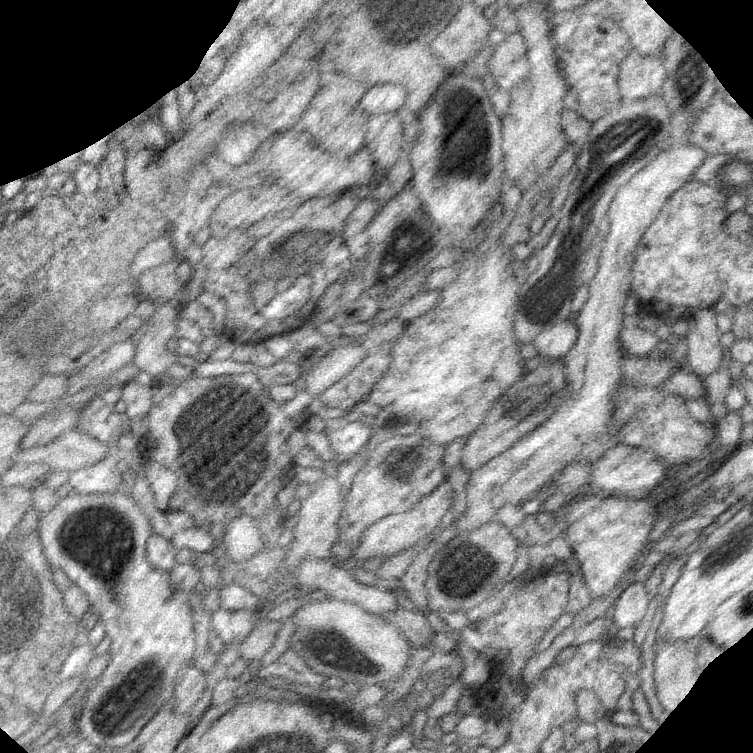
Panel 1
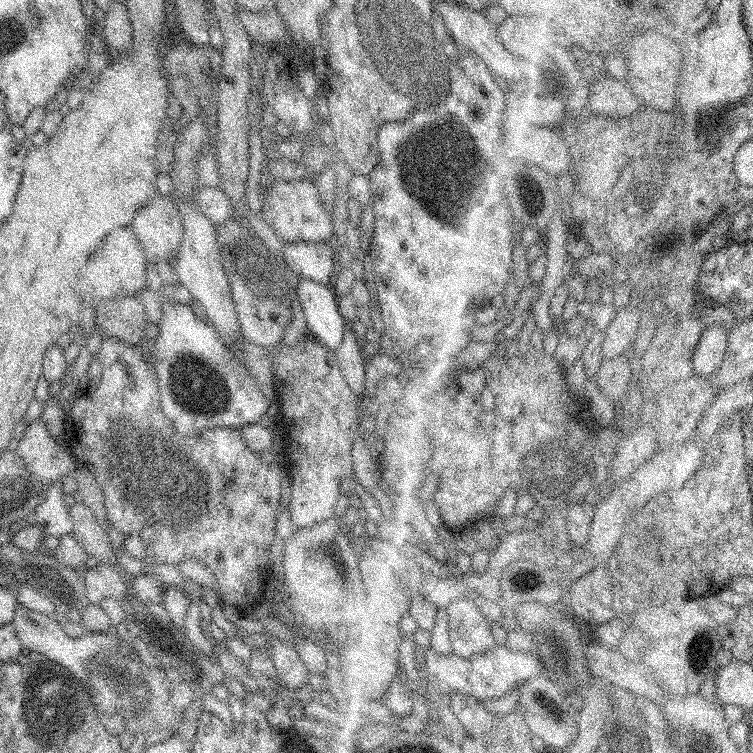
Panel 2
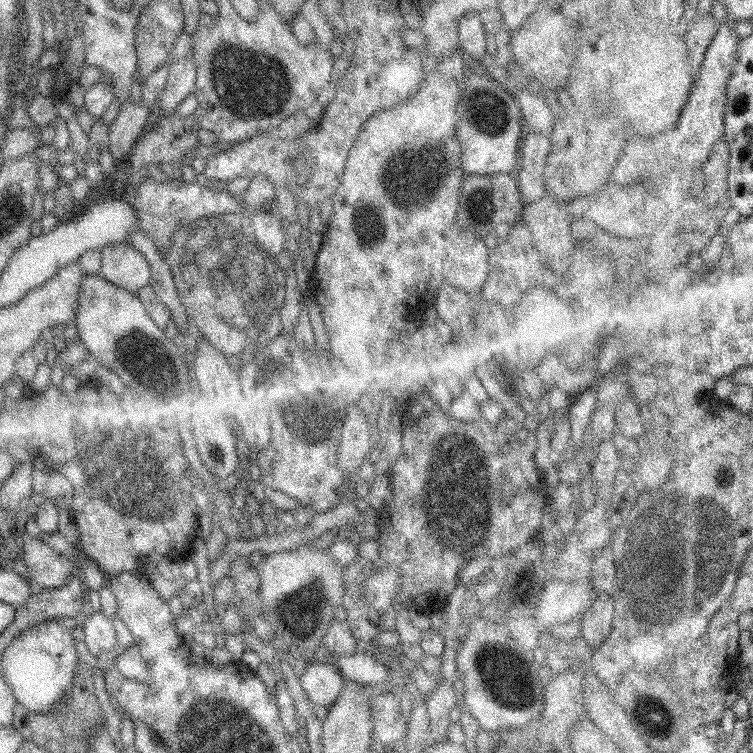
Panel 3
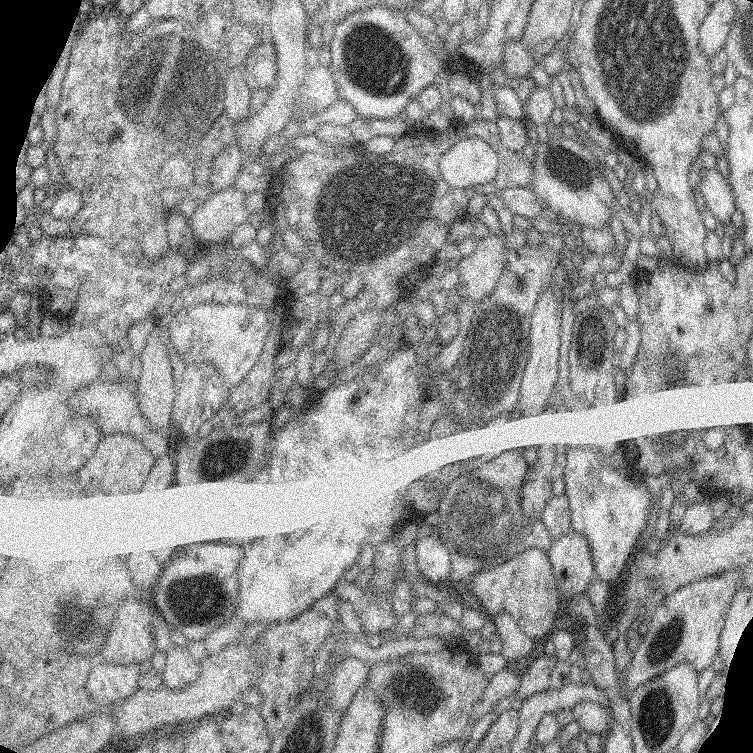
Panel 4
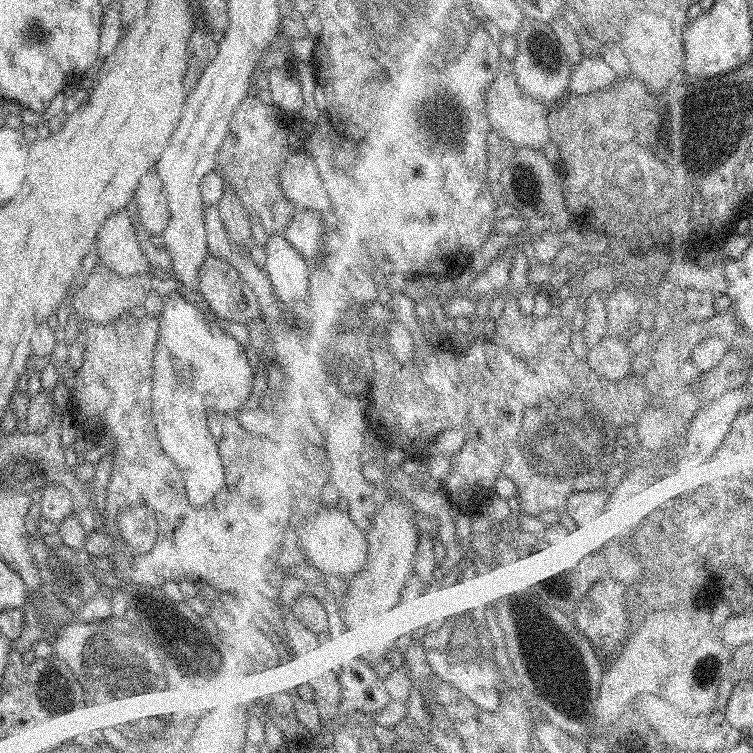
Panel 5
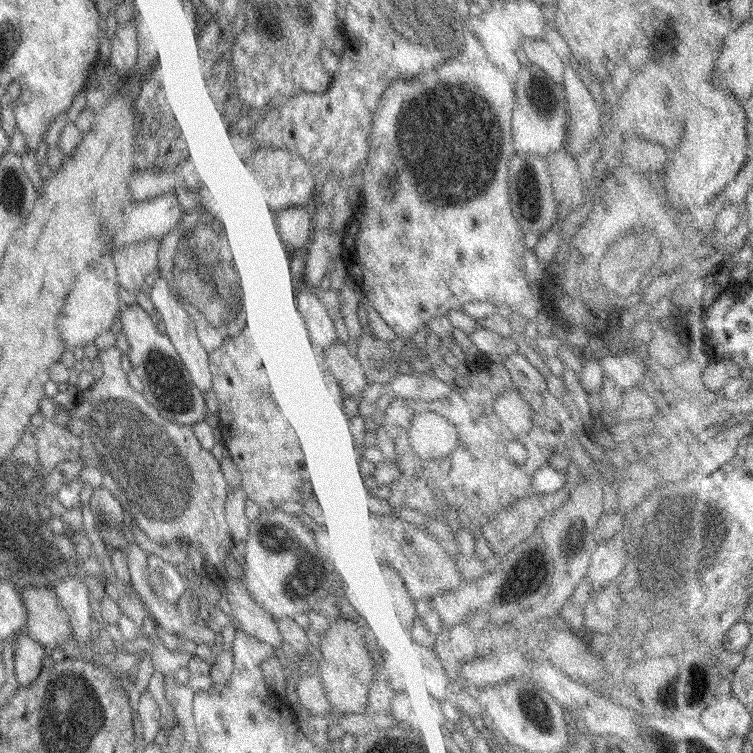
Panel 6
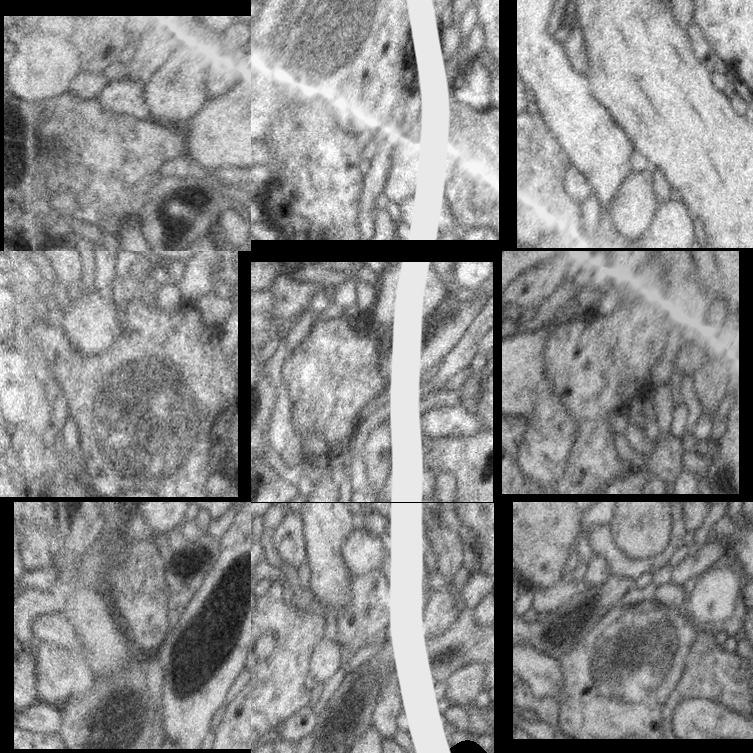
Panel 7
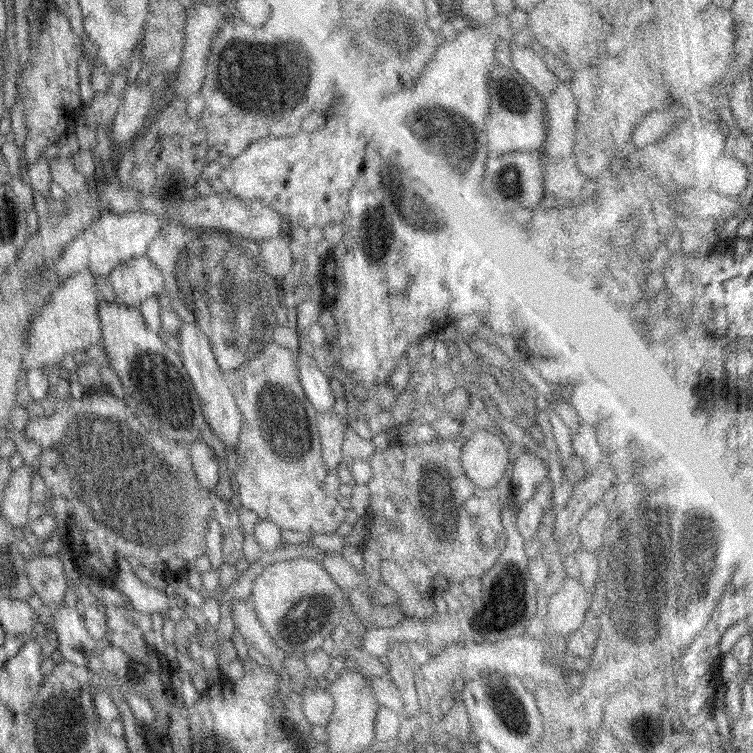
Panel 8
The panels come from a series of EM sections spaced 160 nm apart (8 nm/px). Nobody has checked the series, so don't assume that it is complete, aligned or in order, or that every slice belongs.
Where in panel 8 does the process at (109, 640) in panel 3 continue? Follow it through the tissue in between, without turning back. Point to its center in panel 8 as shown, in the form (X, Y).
(77, 646)

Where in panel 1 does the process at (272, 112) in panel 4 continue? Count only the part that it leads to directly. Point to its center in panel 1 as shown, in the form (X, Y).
(74, 450)

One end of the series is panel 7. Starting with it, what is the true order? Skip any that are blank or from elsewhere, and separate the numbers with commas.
7, 5, 2, 6, 8, 3, 4, 1

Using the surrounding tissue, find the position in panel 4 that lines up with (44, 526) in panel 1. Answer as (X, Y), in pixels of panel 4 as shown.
(349, 18)

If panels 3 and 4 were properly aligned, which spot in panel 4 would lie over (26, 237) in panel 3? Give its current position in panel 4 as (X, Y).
(640, 638)

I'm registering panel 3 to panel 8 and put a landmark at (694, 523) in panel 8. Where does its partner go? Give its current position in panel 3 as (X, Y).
(706, 507)

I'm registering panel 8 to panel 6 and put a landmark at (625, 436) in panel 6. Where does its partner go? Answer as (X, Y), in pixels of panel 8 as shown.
(597, 458)

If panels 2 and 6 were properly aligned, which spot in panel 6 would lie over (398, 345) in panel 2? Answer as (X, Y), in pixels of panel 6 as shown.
(390, 315)

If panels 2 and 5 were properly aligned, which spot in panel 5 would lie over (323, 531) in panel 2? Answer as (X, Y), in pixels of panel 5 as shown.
(315, 495)

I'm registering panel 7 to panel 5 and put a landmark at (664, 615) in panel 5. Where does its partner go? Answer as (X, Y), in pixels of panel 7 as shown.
(93, 605)

